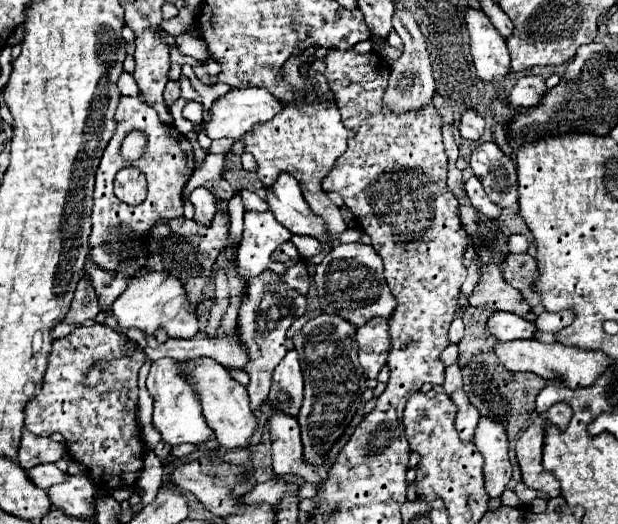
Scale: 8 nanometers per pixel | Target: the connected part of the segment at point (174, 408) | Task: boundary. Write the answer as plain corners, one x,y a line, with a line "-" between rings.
160,358
150,366
146,388
154,400
154,412
152,412
154,428
160,432
164,444
182,444
182,442
204,444
212,436
212,430
202,416
198,398
194,396
192,388
188,386
188,382
182,378
178,370
180,366
172,358

